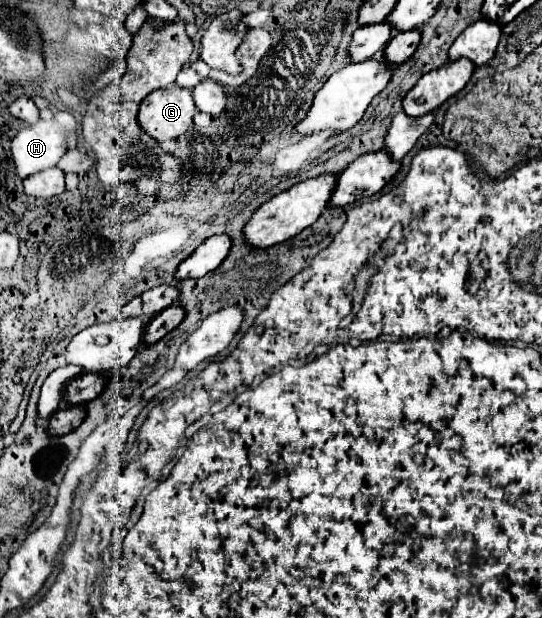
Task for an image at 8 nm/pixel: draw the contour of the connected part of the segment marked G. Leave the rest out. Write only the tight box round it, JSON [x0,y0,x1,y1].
[139,84,197,142]

